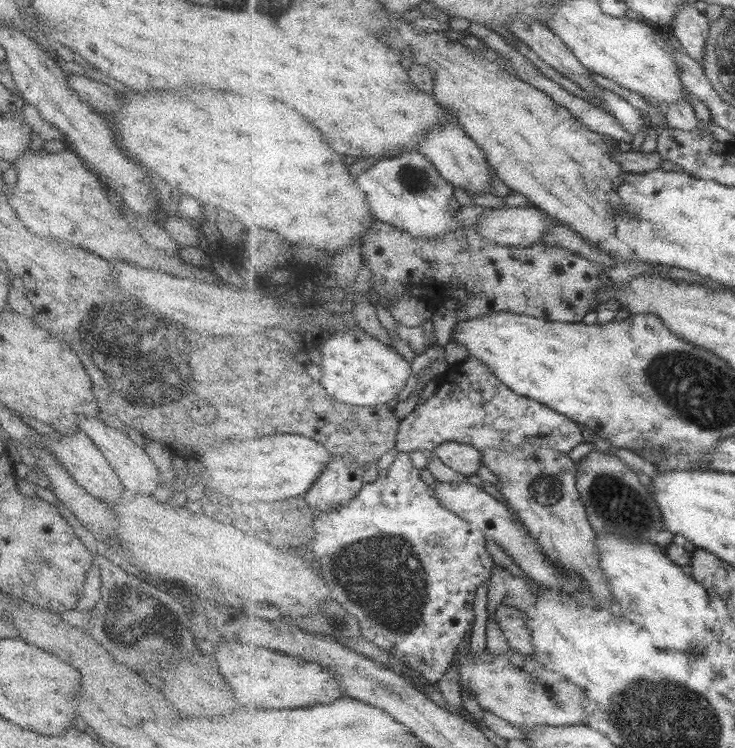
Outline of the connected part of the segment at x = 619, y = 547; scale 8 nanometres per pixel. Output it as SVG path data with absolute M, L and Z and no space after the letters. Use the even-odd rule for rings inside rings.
M597 532L595 543L601 555L601 567L610 578L613 597L622 607L625 618L630 618L635 624L655 635L654 645L657 648L685 652L690 655L691 651L699 648L701 649L699 660L705 658L707 652L711 652L711 647L697 647L707 646L713 634L713 624L715 624L715 610L711 608L711 600L705 586L695 581L692 576L687 576L682 566L672 561L671 557L667 556L667 552L653 542L633 540L633 538L623 540L619 536L607 536Z

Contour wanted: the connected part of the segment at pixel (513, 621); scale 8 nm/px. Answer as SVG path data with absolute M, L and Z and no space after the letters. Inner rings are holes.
M500 603L495 612L495 619L507 639L510 649L525 656L534 656L535 645L533 645L531 629L529 629L527 617L521 609Z

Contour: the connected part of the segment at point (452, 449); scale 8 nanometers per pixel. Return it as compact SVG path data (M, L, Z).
M439 444L434 452L447 466L467 476L477 474L483 466L483 452L469 444Z

